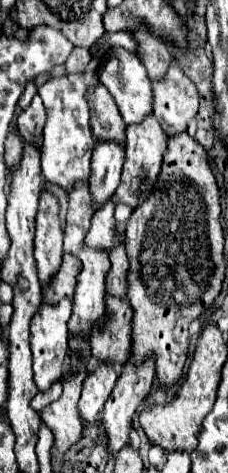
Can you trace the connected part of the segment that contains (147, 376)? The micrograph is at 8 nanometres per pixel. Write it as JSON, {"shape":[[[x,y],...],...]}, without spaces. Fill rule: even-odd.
{"shape":[[[147,360],[141,368],[135,368],[131,362],[125,364],[125,368],[121,370],[121,376],[115,384],[113,396],[107,400],[103,414],[101,414],[101,424],[103,424],[105,434],[107,434],[107,452],[111,456],[115,456],[121,448],[125,448],[129,444],[129,432],[133,426],[133,416],[139,410],[139,406],[145,402],[147,394],[151,392],[151,386],[153,386],[153,362],[151,360]]]}

